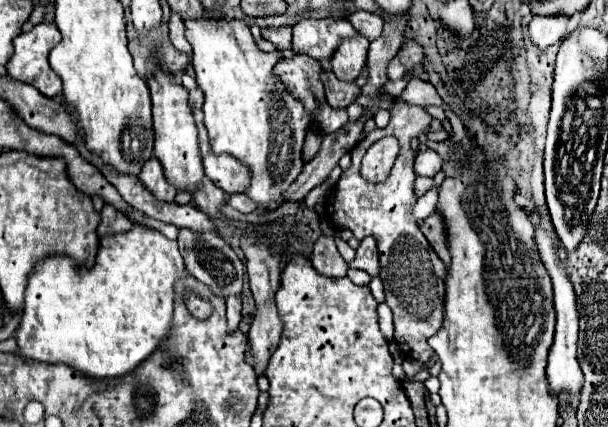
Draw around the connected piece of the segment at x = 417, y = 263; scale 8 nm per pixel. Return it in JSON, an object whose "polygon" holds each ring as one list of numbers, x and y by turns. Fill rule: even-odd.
{"polygon":[[394,100,392,120,384,130,374,130,368,134,364,142,360,142,350,154,352,164,342,172,334,190,326,198,326,214,334,228,348,228,356,238,372,236,378,242,380,250,380,278,384,282,386,304,394,312,394,340,402,348,404,356,426,364,432,358,432,348,428,346,428,336,436,334,442,326,444,318,444,292,446,292,446,266,436,256,420,226,414,222,412,208,416,204,414,198,414,152,410,148,410,140,418,136,424,128,430,126,430,116,422,106,408,106,402,100],[384,136,396,136,400,140,400,156,384,182,368,182,360,176,360,160,364,152,377,140]]}

